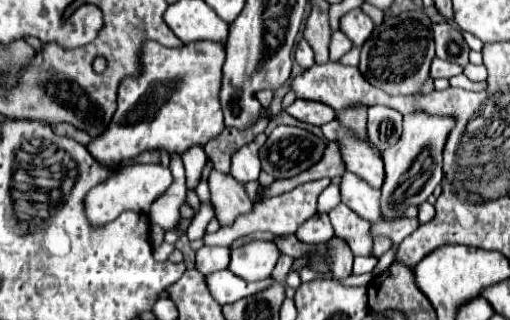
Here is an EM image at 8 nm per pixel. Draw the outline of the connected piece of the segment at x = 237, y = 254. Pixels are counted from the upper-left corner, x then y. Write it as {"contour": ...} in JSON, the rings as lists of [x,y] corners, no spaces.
{"contour":[[[254,240],[240,248],[232,250],[230,266],[236,276],[244,278],[246,282],[258,282],[270,278],[276,262],[278,262],[280,250],[266,240]]]}

